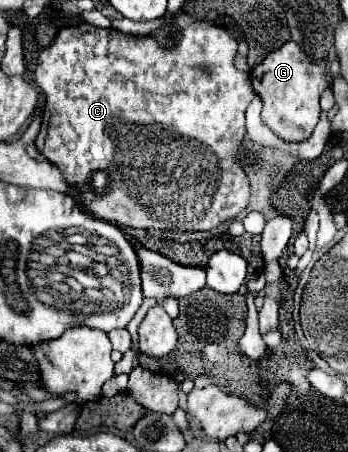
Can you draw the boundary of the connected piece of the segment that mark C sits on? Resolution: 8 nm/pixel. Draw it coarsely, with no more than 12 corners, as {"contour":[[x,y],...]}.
{"contour":[[89,23],[41,51],[37,151],[133,229],[249,203],[237,41]]}

